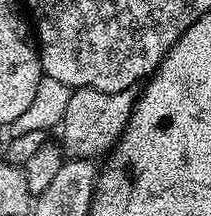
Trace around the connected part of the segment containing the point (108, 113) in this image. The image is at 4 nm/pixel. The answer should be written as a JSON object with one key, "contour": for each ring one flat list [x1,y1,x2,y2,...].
{"contour":[[93,88,75,89,70,102,66,102,64,121,58,125,58,133,60,132,61,136,59,139,62,141,65,157,93,161,97,158,96,156,103,157,105,153,115,148,117,140,124,133,124,127,130,120,137,95,136,88,127,88,117,92]]}

